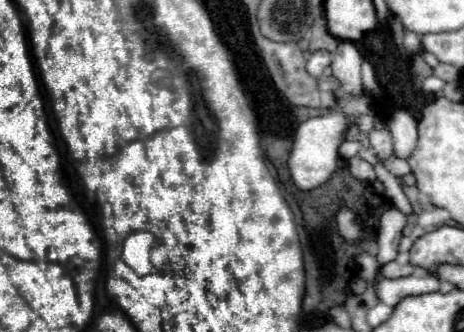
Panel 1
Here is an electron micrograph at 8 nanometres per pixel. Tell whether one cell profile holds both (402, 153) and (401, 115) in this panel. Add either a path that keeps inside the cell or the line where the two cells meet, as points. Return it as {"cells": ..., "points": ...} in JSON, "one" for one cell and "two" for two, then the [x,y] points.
{"cells":"one","points":[[401,134]]}

